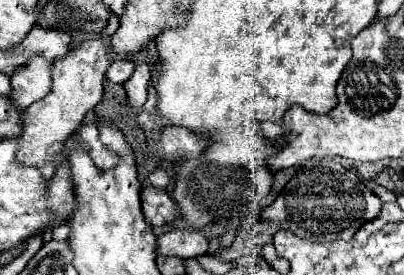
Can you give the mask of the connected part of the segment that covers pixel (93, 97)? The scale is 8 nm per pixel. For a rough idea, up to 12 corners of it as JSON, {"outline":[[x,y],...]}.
{"outline":[[93,34],[53,64],[23,116],[17,160],[53,176],[53,154],[101,102],[111,42]]}

